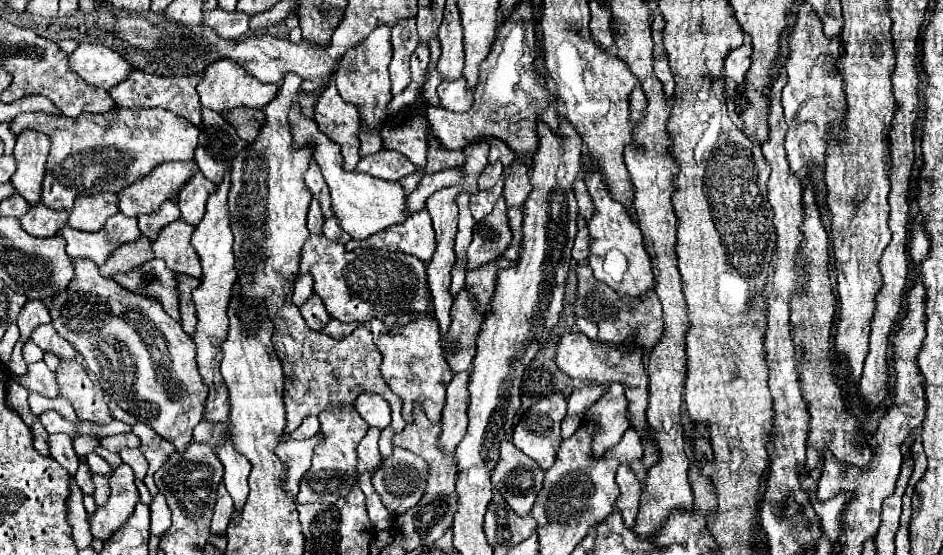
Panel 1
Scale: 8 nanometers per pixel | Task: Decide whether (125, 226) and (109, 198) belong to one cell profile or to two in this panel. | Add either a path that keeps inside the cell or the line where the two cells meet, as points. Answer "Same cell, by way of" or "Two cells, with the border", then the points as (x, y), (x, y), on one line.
Two cells, with the border (68, 224), (79, 231), (100, 231), (104, 229), (107, 219), (119, 212)

